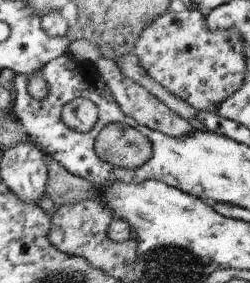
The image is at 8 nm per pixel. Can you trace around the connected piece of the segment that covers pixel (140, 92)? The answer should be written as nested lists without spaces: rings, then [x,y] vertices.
[[[101,57],[95,63],[98,72],[101,74],[103,80],[110,86],[110,91],[113,93],[114,98],[118,101],[122,111],[128,117],[131,117],[135,122],[147,126],[147,128],[166,133],[167,136],[179,138],[179,136],[187,136],[194,131],[191,122],[173,112],[166,104],[163,104],[156,96],[153,96],[146,88],[137,84],[134,80],[127,78],[117,66],[117,62],[111,58]]]

